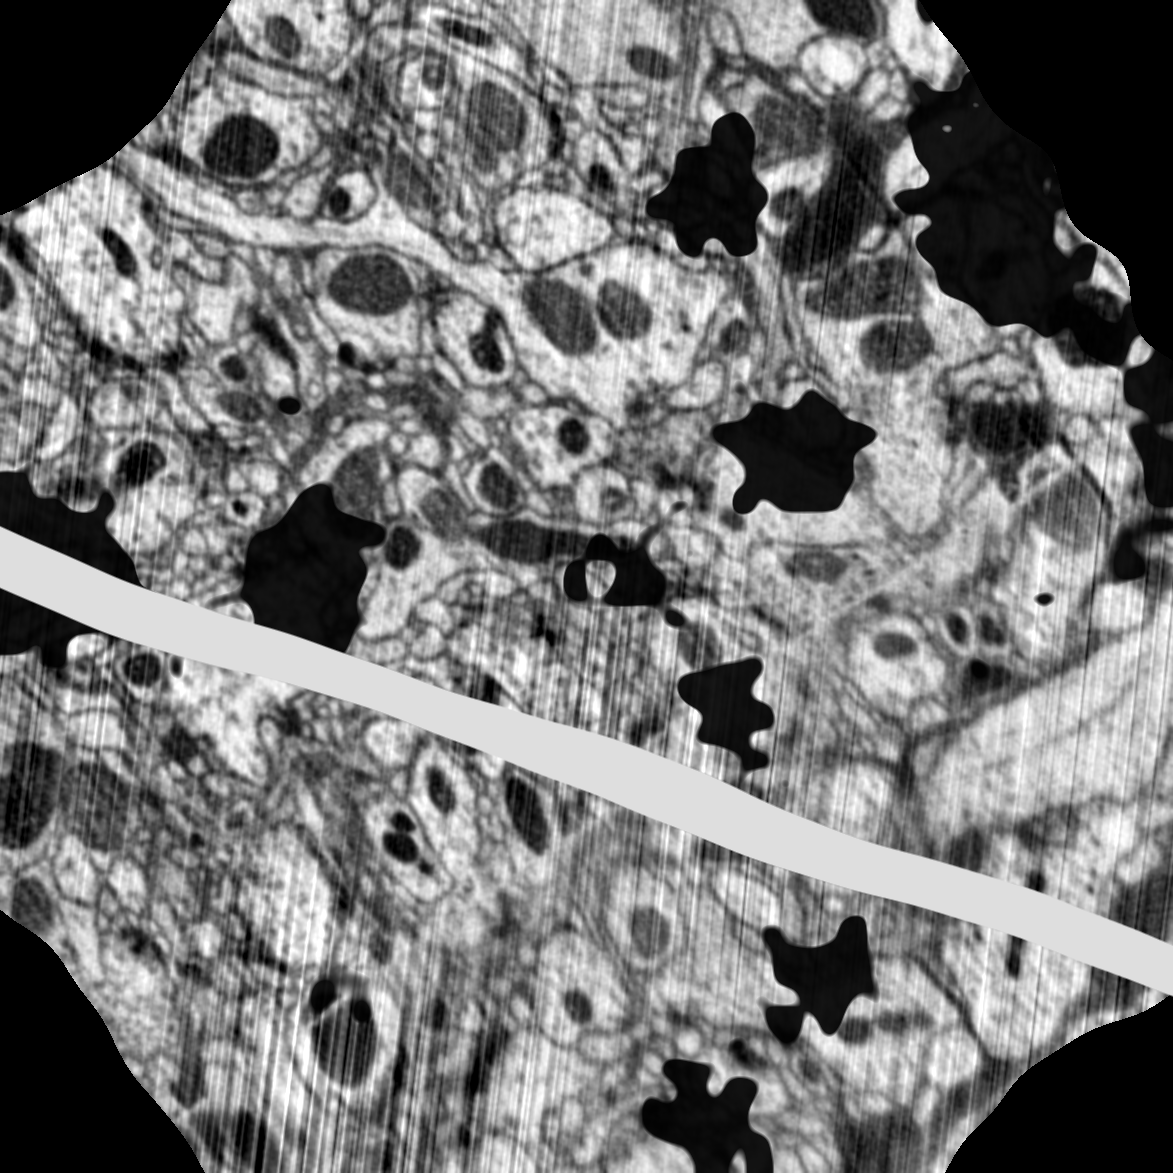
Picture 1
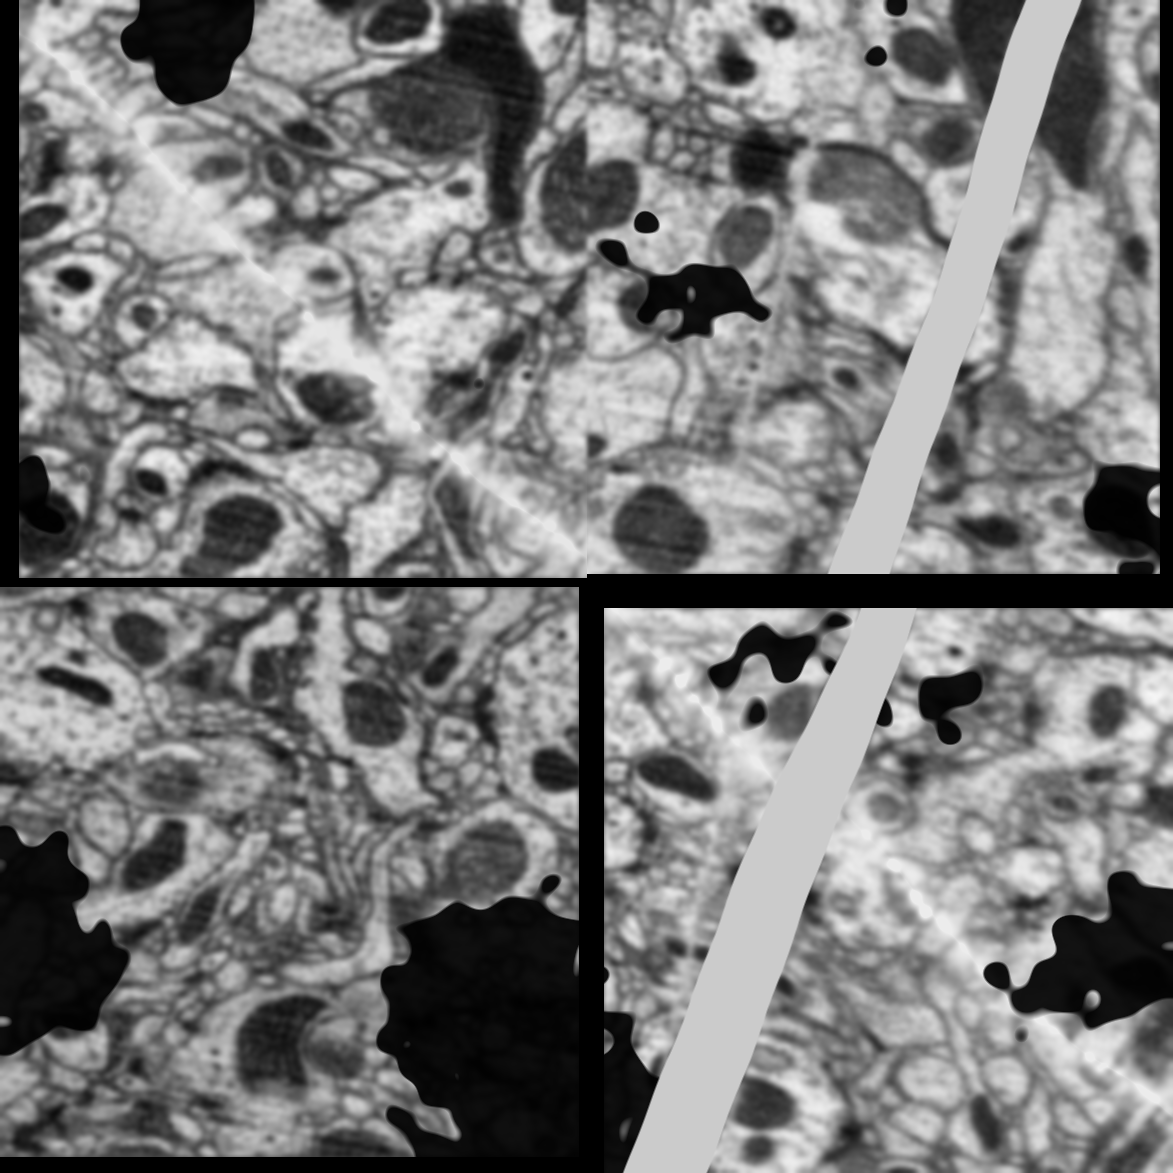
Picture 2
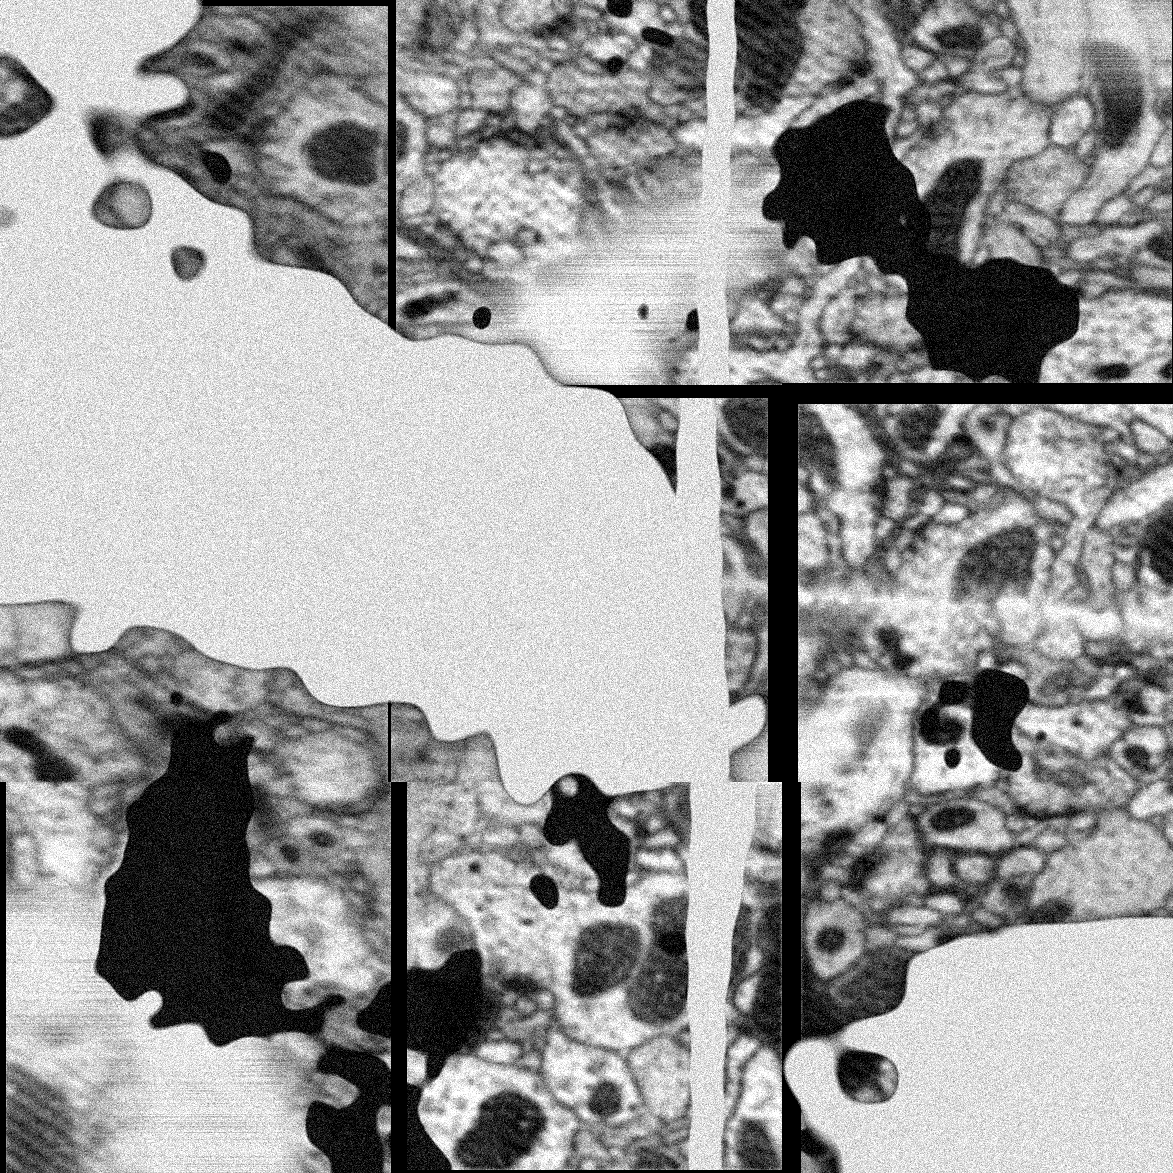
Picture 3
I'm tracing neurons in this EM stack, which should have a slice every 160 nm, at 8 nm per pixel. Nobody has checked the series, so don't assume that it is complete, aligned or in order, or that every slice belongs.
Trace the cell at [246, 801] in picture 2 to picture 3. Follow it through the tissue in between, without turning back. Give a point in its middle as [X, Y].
[896, 322]

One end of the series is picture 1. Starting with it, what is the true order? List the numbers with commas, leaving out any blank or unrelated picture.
1, 3, 2

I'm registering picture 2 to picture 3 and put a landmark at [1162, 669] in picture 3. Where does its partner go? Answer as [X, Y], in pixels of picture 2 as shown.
[102, 402]

